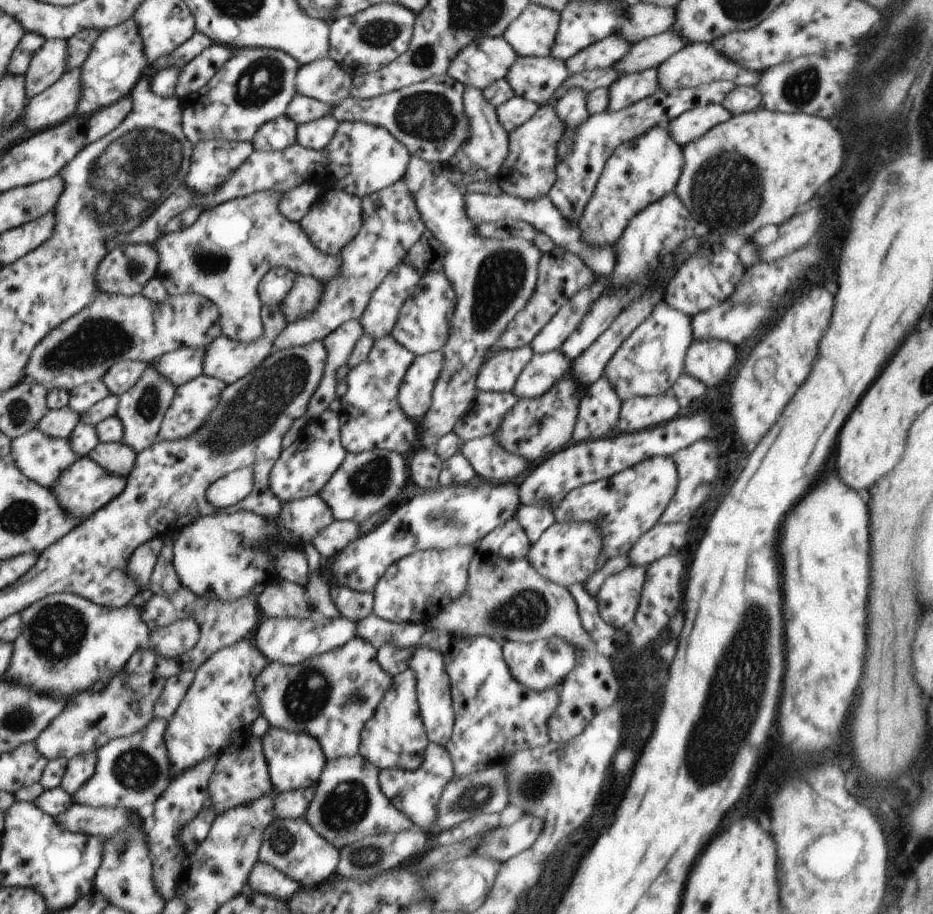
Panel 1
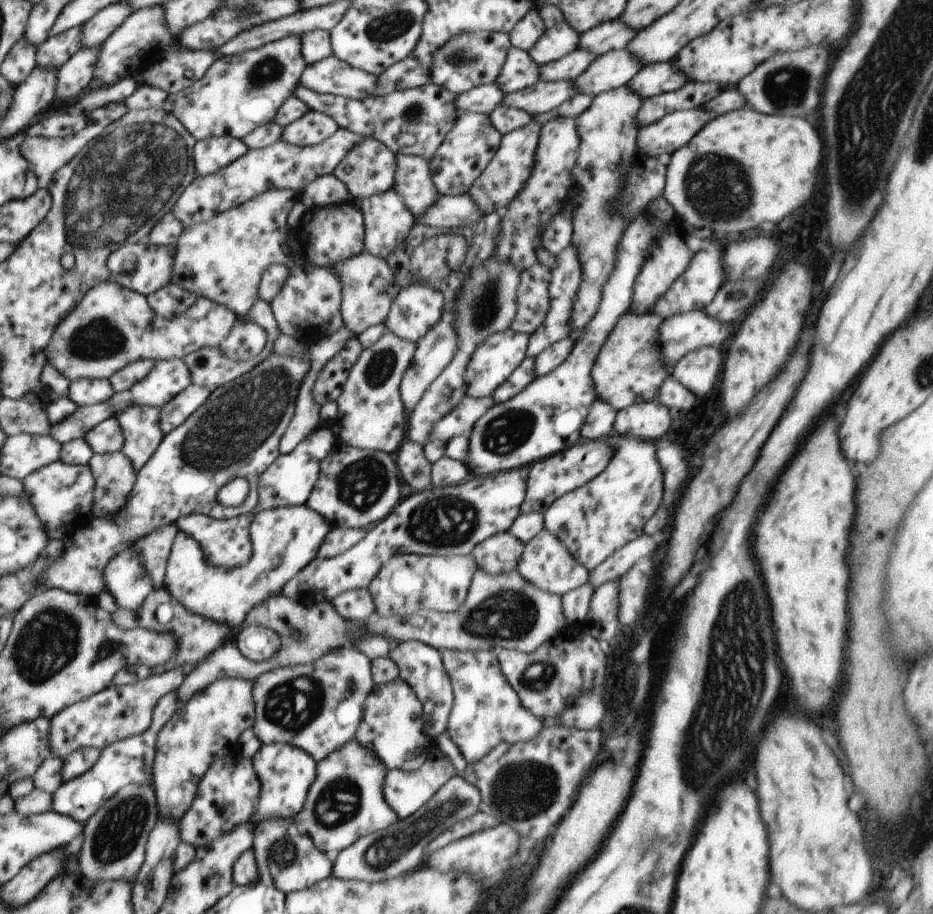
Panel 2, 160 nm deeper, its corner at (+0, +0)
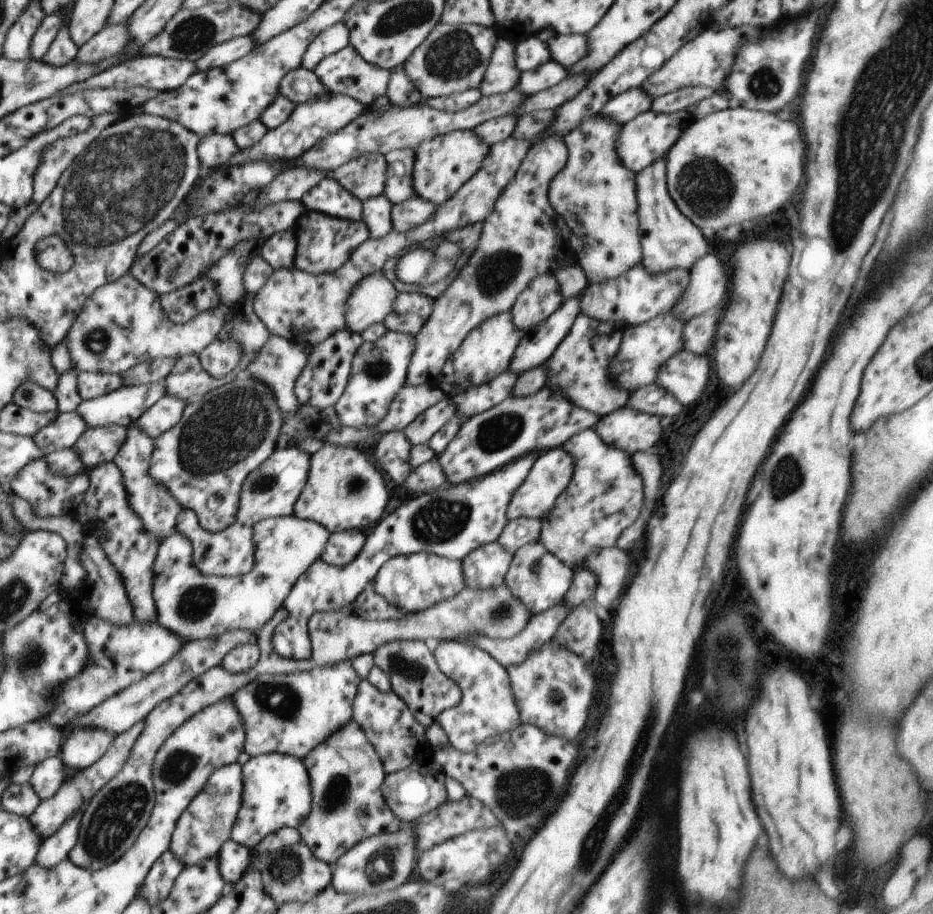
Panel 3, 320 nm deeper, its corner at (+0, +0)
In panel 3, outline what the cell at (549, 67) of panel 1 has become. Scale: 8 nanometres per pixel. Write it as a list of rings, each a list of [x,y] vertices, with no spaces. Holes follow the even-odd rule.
[[[499,38],[491,54],[488,68],[482,77],[478,90],[482,97],[504,94],[512,91],[521,73],[515,63],[515,46],[506,39]]]

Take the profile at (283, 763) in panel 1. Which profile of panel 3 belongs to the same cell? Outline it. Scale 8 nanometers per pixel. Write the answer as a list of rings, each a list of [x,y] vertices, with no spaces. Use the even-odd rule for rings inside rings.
[[[264,754],[250,758],[241,766],[243,791],[241,792],[241,805],[231,830],[231,839],[247,849],[253,849],[269,834],[285,829],[286,826],[298,828],[302,818],[310,814],[312,806],[311,784],[308,771],[299,758],[284,756],[284,754]]]

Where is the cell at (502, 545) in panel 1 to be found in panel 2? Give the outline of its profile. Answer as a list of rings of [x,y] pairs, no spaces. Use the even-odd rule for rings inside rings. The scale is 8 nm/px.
[[[506,531],[483,540],[471,553],[477,568],[492,575],[516,569],[524,547],[518,538]]]

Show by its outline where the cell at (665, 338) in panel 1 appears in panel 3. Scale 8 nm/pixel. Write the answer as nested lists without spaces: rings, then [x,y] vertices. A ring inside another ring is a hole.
[[[578,316],[543,366],[546,373],[545,386],[559,392],[572,404],[598,413],[600,416],[624,407],[628,400],[628,392],[616,389],[611,384],[609,376],[606,376],[606,366],[618,352],[620,338],[622,338],[622,328],[602,324],[586,316]]]

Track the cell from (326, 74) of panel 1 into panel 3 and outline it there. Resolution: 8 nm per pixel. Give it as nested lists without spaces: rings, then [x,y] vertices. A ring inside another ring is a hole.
[[[350,44],[323,58],[313,71],[330,94],[347,94],[369,109],[386,109],[392,104],[387,95],[391,72],[366,62]]]

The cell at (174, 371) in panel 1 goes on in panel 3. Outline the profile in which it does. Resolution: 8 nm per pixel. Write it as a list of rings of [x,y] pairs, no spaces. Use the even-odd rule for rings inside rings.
[[[163,380],[136,386],[123,384],[115,391],[83,400],[75,412],[84,419],[87,427],[120,425],[128,428],[166,394]]]

